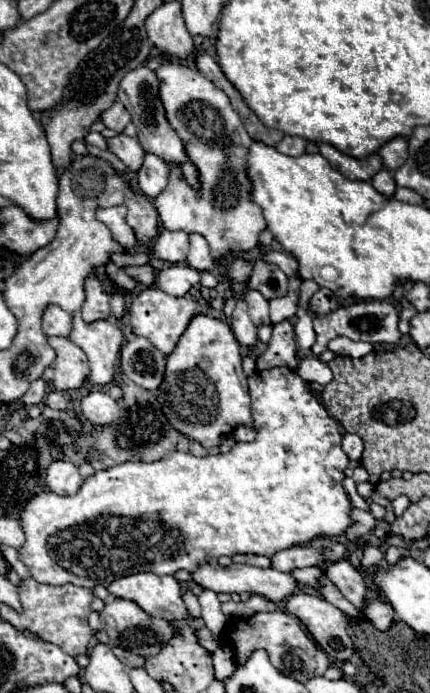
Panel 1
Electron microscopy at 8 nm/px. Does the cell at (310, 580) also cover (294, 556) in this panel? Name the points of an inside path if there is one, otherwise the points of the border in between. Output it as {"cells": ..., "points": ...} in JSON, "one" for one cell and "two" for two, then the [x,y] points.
{"cells":"two","points":[[291,572],[298,568],[312,566],[323,567]]}

